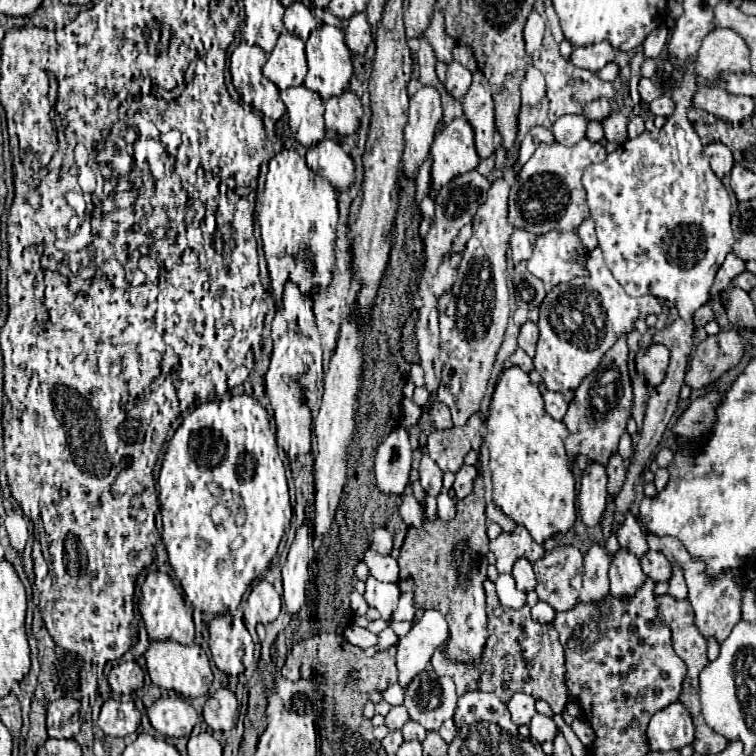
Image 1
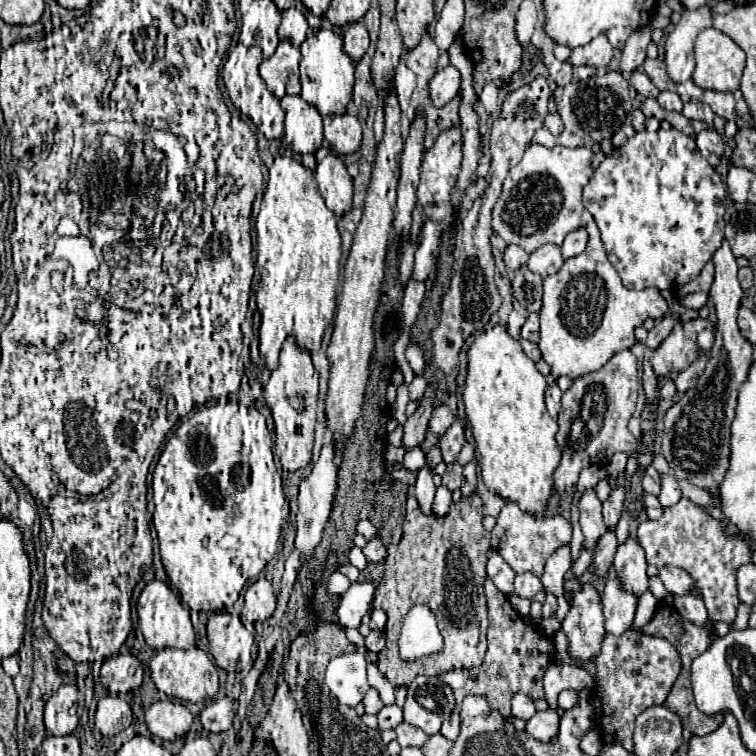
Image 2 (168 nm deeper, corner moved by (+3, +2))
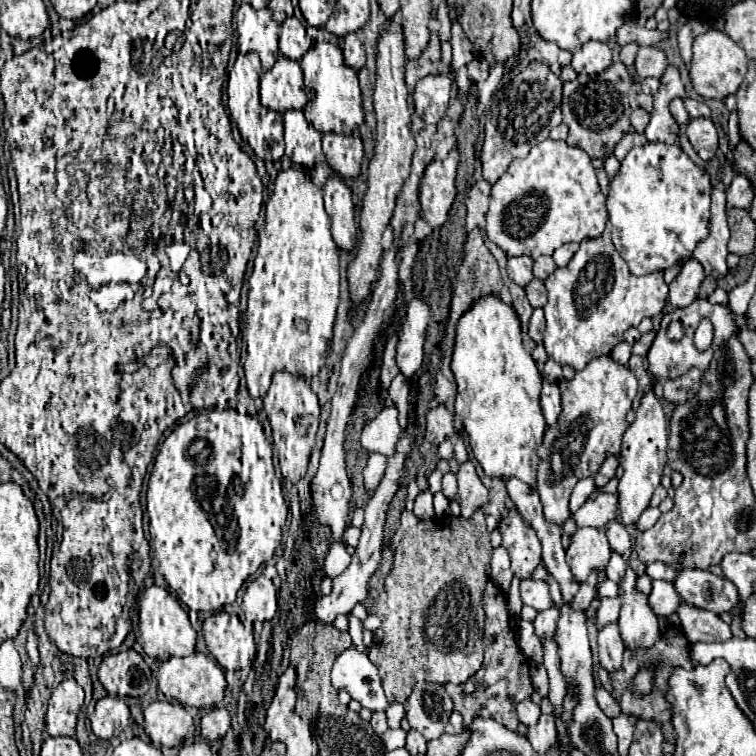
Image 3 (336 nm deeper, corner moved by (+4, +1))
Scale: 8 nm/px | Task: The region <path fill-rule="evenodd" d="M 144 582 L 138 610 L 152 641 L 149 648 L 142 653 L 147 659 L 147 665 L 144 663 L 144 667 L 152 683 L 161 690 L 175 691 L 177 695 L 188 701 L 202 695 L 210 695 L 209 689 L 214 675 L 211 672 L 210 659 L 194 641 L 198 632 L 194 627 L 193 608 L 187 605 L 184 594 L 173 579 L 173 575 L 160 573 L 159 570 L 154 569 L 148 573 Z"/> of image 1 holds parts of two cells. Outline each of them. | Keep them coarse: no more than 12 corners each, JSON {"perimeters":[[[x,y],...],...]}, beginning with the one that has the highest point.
{"perimeters":[[[149,572],[138,610],[151,641],[198,632],[173,575]],[[152,641],[142,654],[159,689],[210,695],[210,659],[195,641]]]}

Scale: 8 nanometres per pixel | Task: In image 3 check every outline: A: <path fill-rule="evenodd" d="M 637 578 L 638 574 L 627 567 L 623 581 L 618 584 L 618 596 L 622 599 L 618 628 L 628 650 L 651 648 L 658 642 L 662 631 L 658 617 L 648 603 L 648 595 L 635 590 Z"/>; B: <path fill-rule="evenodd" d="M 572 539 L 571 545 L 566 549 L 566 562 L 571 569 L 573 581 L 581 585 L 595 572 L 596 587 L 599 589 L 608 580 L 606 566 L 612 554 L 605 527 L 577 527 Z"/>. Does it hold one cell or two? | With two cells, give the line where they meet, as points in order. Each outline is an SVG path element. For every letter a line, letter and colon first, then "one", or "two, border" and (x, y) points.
A: one
B: one

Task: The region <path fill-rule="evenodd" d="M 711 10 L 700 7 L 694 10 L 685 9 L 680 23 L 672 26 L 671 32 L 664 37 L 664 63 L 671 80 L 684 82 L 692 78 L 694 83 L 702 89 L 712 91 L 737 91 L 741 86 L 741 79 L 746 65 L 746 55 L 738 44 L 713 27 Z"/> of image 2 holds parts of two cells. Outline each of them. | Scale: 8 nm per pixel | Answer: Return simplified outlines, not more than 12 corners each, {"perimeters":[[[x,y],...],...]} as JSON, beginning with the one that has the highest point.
{"perimeters":[[[685,9],[664,37],[671,80],[692,78],[694,42],[713,26],[711,10]],[[713,26],[694,42],[692,80],[737,91],[746,65],[738,44]]]}

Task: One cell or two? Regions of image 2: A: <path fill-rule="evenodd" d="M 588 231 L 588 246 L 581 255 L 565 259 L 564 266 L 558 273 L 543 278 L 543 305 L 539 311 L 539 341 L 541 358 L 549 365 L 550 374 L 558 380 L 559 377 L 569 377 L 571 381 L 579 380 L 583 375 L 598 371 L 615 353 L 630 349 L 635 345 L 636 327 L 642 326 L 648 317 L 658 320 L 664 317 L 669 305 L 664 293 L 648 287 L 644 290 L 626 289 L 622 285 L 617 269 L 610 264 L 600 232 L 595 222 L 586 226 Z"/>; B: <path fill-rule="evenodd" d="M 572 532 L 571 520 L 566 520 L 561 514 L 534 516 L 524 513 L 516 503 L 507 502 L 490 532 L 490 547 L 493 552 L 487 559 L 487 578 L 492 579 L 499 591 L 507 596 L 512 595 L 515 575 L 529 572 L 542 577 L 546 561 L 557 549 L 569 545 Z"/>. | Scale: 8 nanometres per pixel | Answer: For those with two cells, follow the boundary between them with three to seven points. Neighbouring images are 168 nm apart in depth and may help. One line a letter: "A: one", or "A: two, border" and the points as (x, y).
A: one
B: two, border (492, 552), (495, 552), (516, 574)

